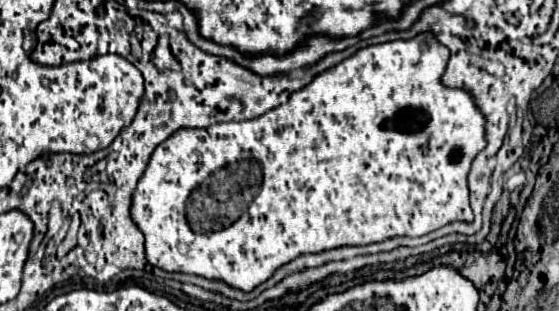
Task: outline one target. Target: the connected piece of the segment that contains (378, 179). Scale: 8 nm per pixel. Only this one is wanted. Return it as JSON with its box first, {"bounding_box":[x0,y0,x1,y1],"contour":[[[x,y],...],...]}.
{"bounding_box":[132,34,486,292],"contour":[[[420,34],[412,40],[394,40],[386,44],[368,46],[354,56],[340,62],[336,68],[326,70],[316,76],[310,86],[292,94],[288,102],[266,112],[260,118],[244,122],[224,122],[210,128],[188,128],[178,130],[166,142],[162,142],[136,186],[132,198],[132,218],[146,238],[146,258],[152,266],[166,272],[186,272],[200,274],[206,278],[218,278],[226,284],[240,288],[244,292],[254,290],[258,284],[266,282],[282,264],[294,260],[304,252],[322,252],[338,246],[358,246],[368,242],[382,242],[392,236],[422,236],[436,228],[442,228],[454,220],[472,222],[472,208],[468,202],[466,176],[472,160],[486,146],[484,138],[484,116],[474,104],[474,98],[466,90],[448,88],[442,84],[442,74],[448,62],[448,48],[438,44],[432,34]]]}

